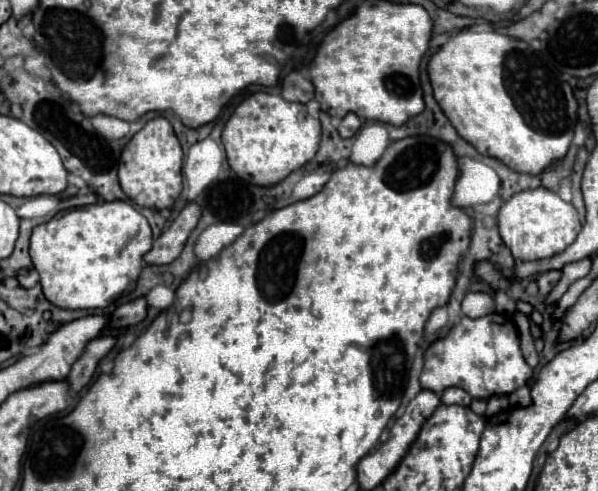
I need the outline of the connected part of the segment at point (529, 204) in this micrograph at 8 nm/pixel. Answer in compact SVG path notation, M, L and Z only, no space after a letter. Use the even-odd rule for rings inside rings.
M535 188L513 194L499 210L499 234L515 260L543 260L571 246L581 230L577 210L559 194Z

